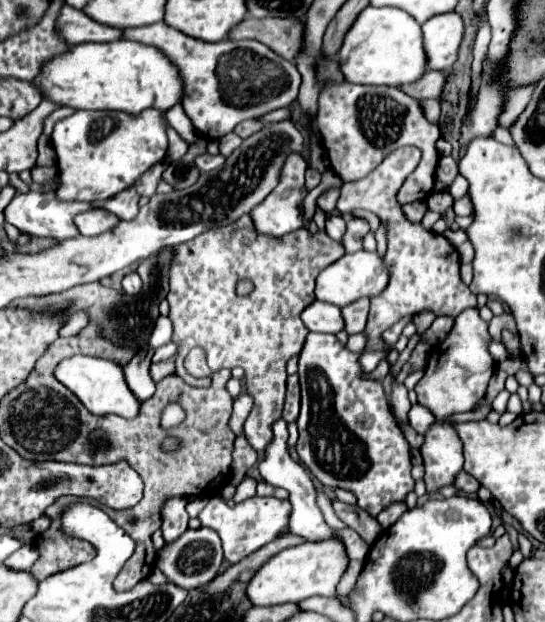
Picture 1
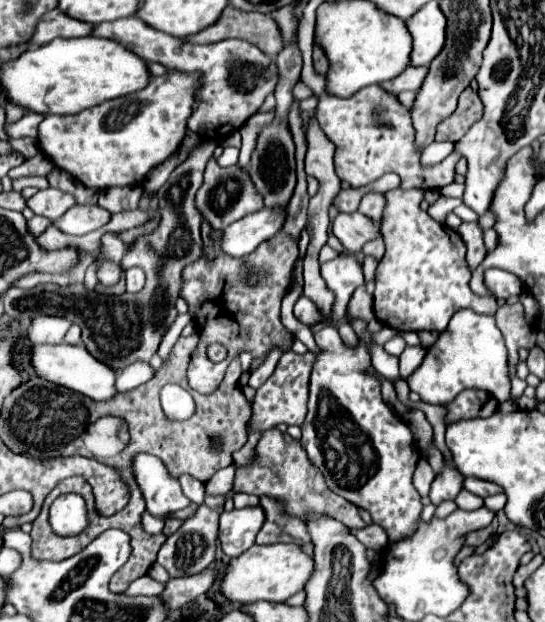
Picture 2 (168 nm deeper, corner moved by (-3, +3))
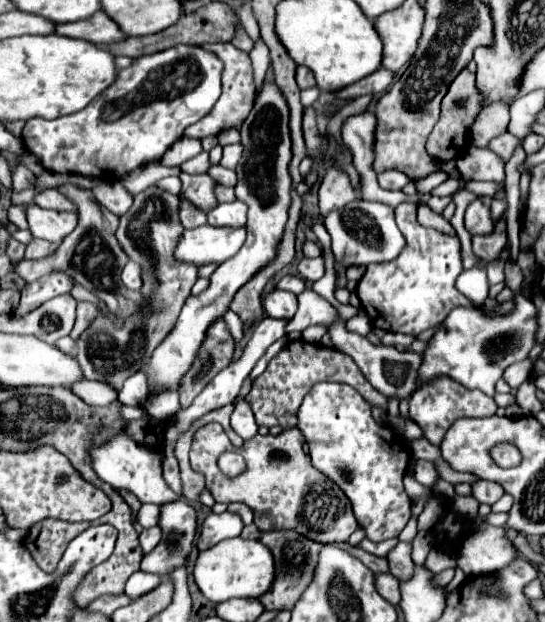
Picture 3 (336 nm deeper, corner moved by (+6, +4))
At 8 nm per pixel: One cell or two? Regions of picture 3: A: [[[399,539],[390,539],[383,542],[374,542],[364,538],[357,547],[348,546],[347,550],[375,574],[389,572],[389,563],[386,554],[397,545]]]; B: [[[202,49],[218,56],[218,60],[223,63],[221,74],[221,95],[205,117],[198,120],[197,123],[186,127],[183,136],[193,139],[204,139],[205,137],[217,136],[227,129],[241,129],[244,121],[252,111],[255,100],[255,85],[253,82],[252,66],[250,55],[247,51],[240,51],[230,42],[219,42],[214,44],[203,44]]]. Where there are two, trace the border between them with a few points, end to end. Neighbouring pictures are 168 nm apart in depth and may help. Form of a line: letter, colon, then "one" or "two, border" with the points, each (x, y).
A: two, border (357, 546), (371, 553), (384, 558)
B: one

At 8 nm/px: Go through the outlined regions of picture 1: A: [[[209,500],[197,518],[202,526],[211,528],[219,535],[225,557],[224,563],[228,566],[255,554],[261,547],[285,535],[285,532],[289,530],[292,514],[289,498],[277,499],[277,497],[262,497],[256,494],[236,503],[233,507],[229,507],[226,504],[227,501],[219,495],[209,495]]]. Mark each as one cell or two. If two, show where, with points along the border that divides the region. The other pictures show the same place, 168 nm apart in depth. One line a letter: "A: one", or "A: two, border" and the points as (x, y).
A: one

